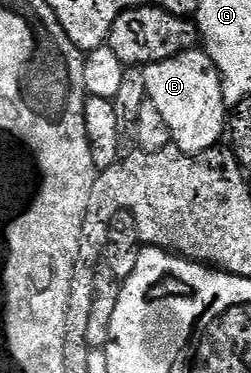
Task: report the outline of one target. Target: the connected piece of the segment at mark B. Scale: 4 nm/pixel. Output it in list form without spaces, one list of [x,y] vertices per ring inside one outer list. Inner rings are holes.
[[[194,47],[184,49],[179,55],[175,55],[166,61],[160,61],[154,65],[144,66],[145,82],[147,83],[147,99],[155,103],[159,115],[167,122],[167,127],[173,136],[172,144],[184,153],[202,153],[214,148],[220,137],[227,133],[227,106],[223,95],[223,83],[221,72],[217,70],[217,64],[209,58],[204,48]]]

